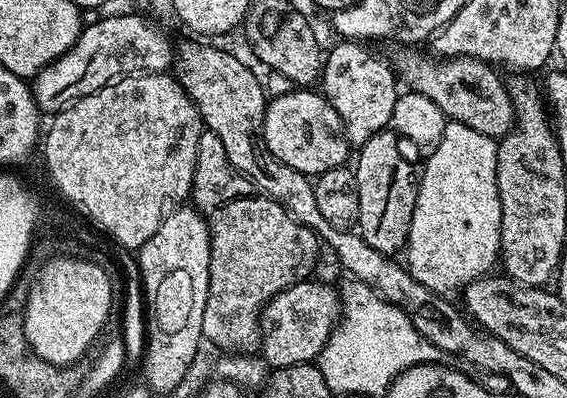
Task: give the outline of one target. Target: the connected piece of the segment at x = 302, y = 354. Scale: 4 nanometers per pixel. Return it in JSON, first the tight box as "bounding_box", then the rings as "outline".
{"bounding_box":[259,280,341,370],"outline":[[[308,280],[285,288],[267,301],[259,319],[259,350],[268,367],[280,370],[306,362],[314,363],[329,336],[339,325],[341,294],[323,282]]]}

